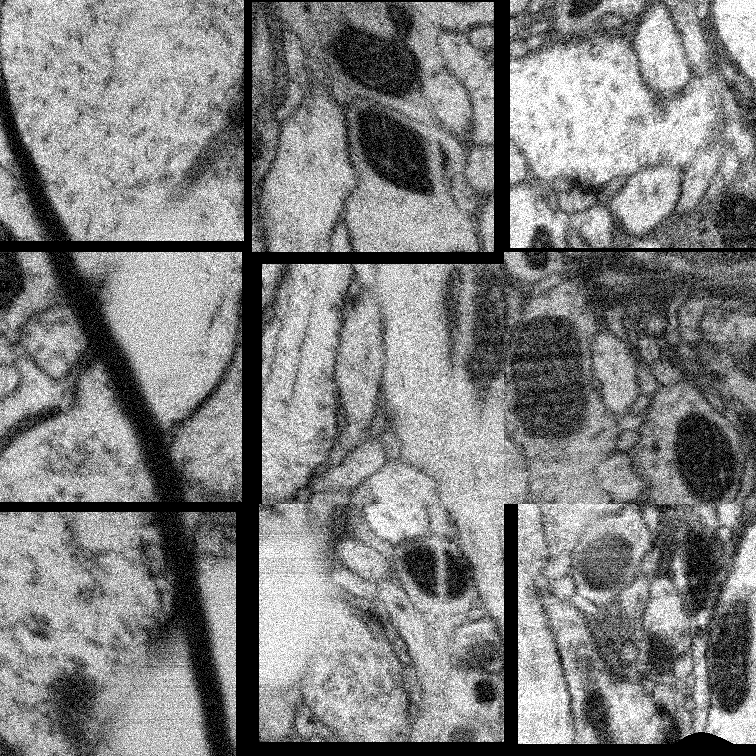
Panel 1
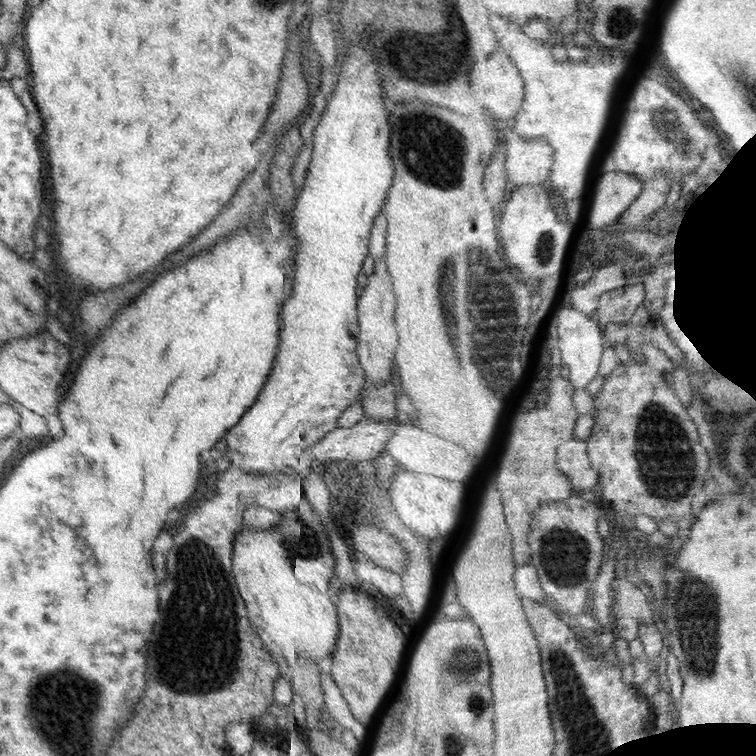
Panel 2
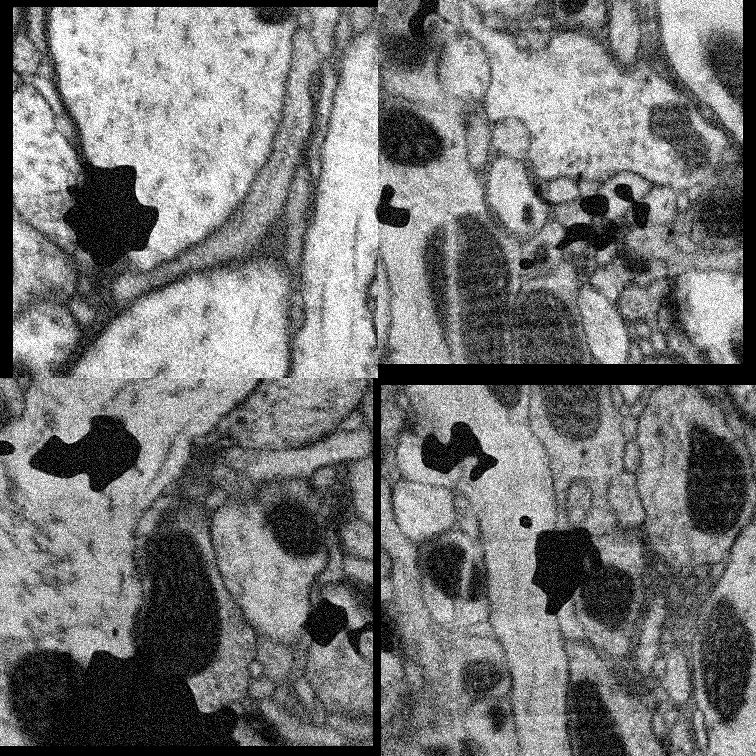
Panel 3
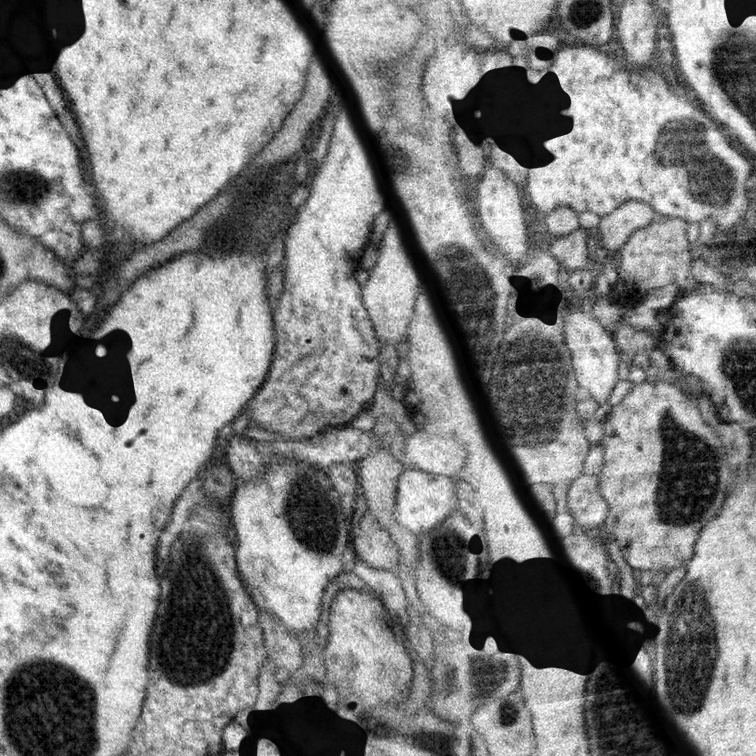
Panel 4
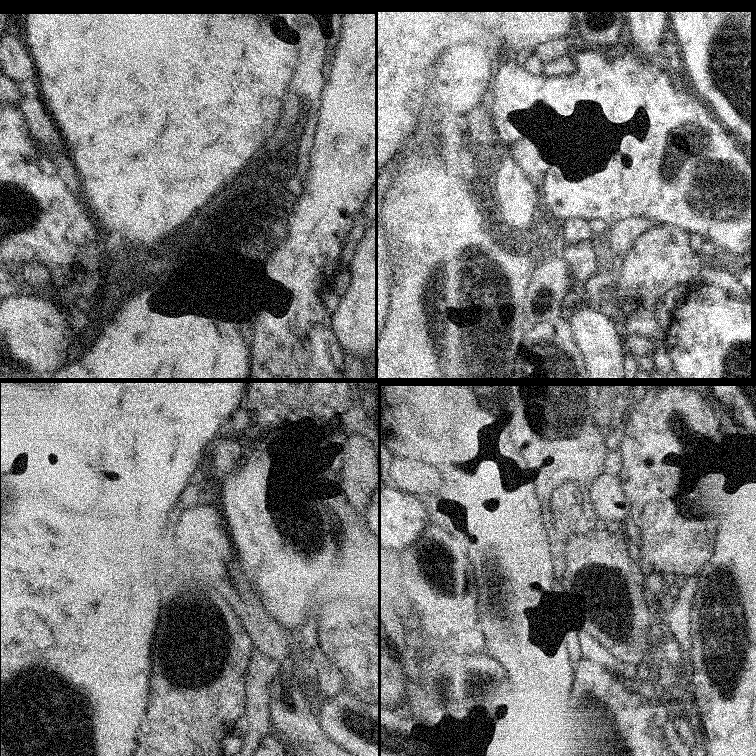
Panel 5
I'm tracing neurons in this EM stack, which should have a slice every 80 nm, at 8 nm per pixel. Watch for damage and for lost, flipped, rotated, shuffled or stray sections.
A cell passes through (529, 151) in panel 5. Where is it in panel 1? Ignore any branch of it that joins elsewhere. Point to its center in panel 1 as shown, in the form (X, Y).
(489, 172)

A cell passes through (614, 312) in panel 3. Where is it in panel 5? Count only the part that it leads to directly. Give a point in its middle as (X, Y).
(596, 335)

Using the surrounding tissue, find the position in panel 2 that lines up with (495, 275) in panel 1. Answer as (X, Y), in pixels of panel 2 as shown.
(487, 268)

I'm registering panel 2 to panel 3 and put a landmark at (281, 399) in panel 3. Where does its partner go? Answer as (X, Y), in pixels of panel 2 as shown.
(276, 415)

